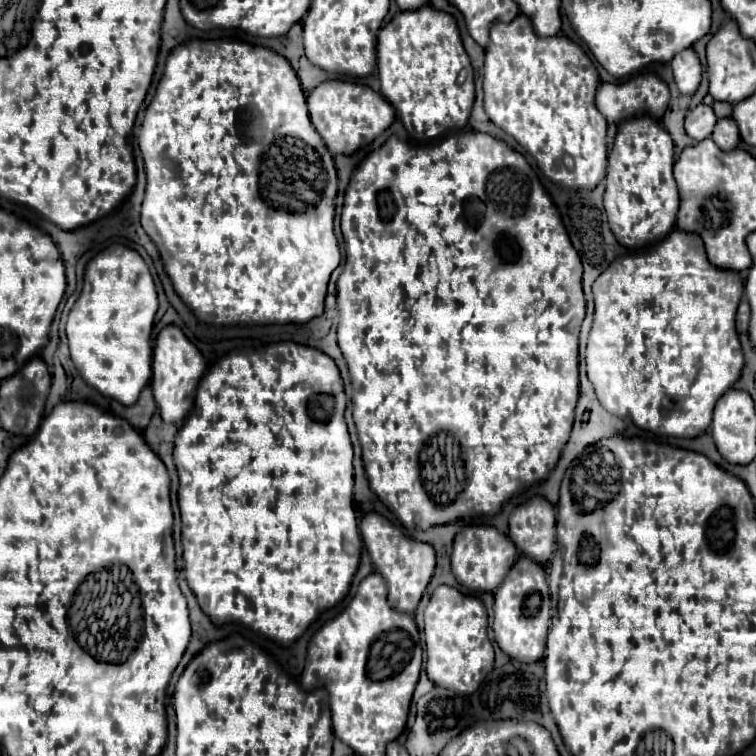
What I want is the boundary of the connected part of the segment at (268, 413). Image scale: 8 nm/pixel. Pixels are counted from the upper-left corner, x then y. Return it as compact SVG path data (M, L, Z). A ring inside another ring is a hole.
M296 342L268 345L261 354L257 351L250 354L249 351L232 351L213 364L200 380L194 408L188 414L184 426L174 436L172 456L180 476L178 504L182 516L182 558L186 580L190 590L196 594L200 608L212 618L216 626L226 622L242 622L254 628L256 632L262 632L264 636L274 638L284 646L290 646L307 631L323 611L337 606L347 596L352 576L359 566L362 542L353 498L354 452L344 422L344 408L346 394L336 362L328 354Z

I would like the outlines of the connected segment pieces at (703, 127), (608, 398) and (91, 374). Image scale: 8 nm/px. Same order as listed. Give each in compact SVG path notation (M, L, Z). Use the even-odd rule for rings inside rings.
M698 104L694 110L688 112L686 116L686 134L690 138L694 138L696 142L708 138L714 130L714 124L716 124L716 114L712 110L712 106L706 106L706 104Z
M672 230L648 252L616 258L592 286L596 312L586 346L586 370L600 404L610 414L630 418L638 428L664 436L696 438L706 432L716 400L732 388L744 368L744 354L734 328L742 288L738 272L712 266L700 238L682 230Z
M112 244L88 262L82 294L66 324L70 356L80 376L92 388L124 406L132 406L152 378L150 334L156 310L154 278L136 250Z

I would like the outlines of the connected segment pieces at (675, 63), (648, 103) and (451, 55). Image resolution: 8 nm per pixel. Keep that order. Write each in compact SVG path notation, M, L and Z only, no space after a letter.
M688 48L688 50L682 50L680 54L676 54L676 58L672 58L670 64L674 70L678 90L682 94L694 94L700 84L700 78L702 78L702 64L700 64L694 48Z
M636 74L626 82L620 84L600 84L598 94L595 96L596 108L606 116L608 122L622 122L626 118L636 116L638 112L648 112L648 116L660 120L664 116L664 110L668 106L670 100L670 90L666 86L666 82L654 74Z
M422 6L420 10L398 12L378 34L376 42L376 74L380 92L396 110L406 130L416 138L436 138L438 134L464 128L475 100L474 72L464 52L460 32L452 14Z

